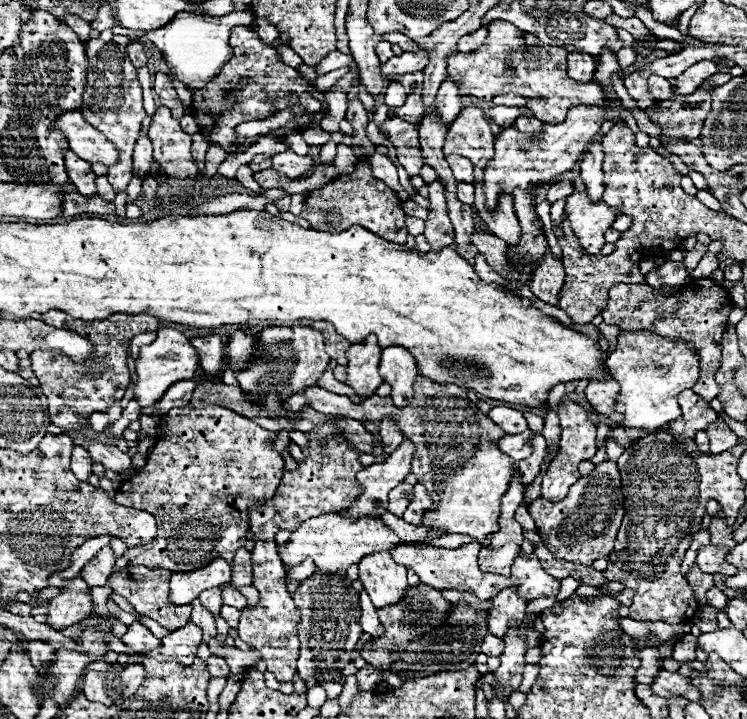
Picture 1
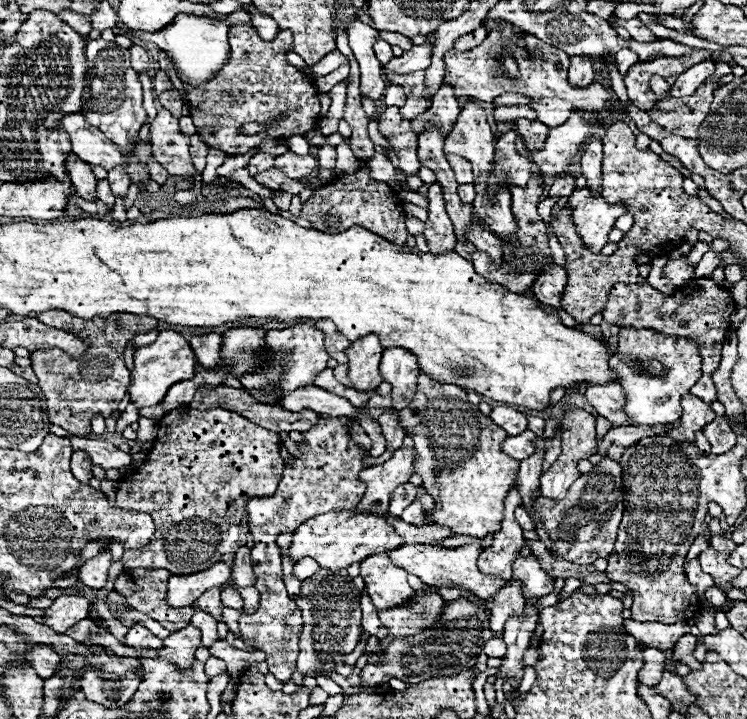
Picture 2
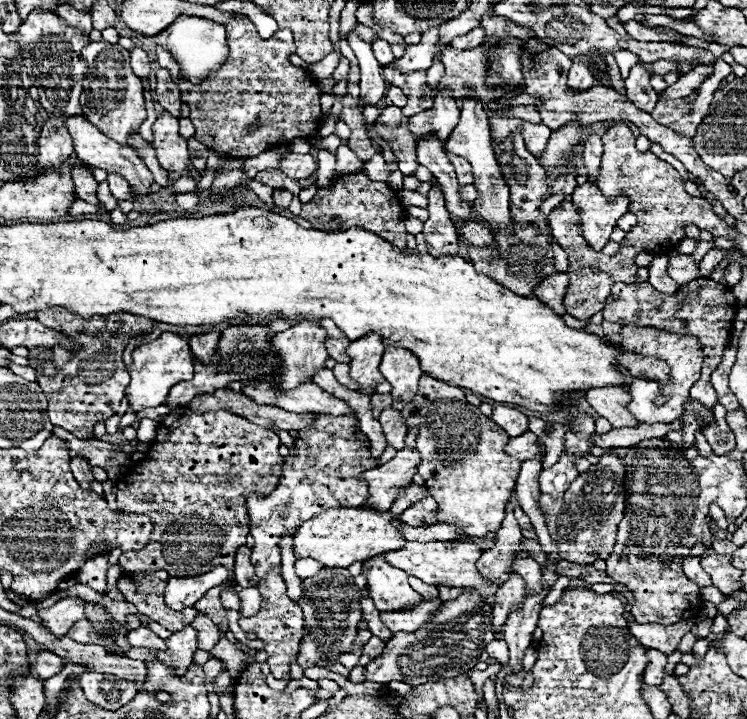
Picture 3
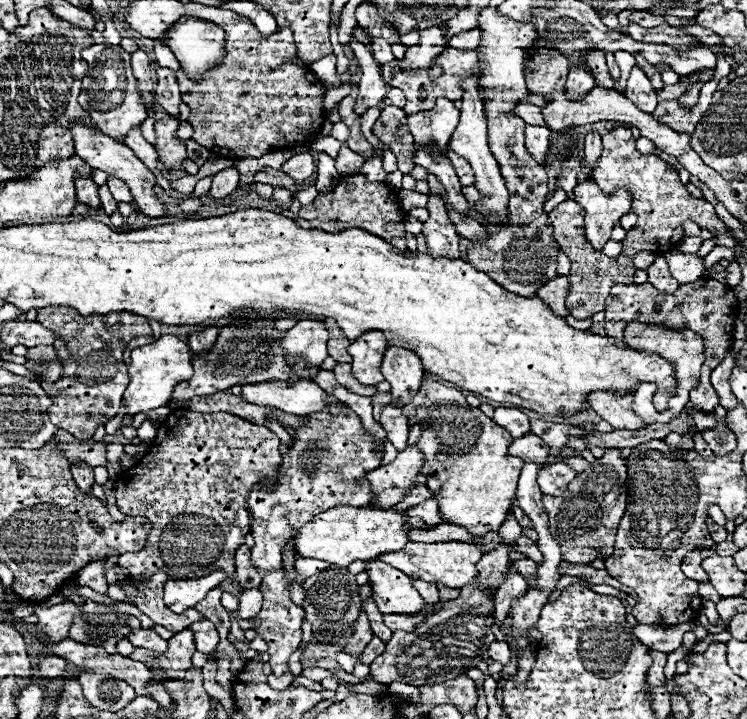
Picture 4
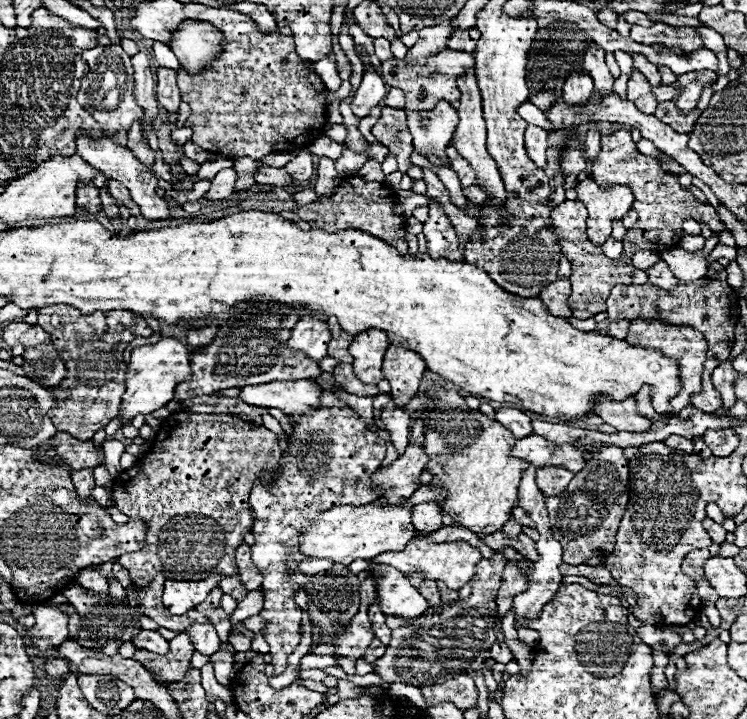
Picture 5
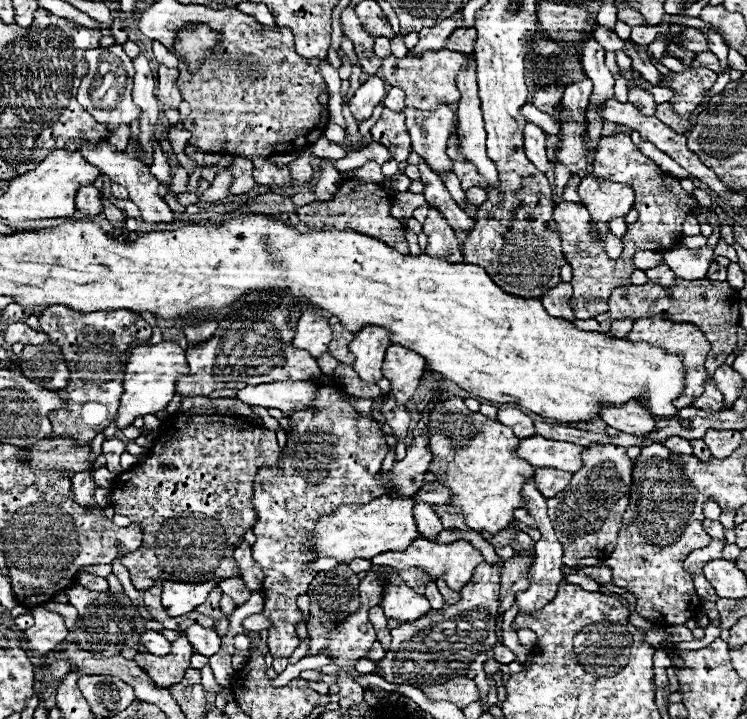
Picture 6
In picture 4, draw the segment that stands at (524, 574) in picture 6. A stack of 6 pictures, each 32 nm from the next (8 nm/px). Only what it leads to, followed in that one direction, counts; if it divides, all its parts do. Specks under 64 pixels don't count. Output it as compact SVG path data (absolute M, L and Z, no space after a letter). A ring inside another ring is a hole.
M510 568L506 572L506 580L494 594L494 626L502 626L502 622L510 614L512 602L520 598L524 592L526 592L526 580L514 568Z

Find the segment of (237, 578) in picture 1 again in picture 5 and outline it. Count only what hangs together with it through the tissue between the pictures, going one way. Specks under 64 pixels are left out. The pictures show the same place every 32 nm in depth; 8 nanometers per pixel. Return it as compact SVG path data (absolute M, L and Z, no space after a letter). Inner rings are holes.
M242 544L236 550L236 566L238 566L238 578L244 584L246 590L258 590L262 584L260 570L250 560L250 546Z

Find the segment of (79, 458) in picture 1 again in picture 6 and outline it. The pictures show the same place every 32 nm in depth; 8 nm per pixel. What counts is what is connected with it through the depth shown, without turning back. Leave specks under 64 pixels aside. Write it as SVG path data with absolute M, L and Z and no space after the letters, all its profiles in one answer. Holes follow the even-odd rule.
M84 470L84 472L74 472L72 476L72 490L74 490L74 500L78 504L96 504L94 502L94 492L96 484L92 480L92 472Z

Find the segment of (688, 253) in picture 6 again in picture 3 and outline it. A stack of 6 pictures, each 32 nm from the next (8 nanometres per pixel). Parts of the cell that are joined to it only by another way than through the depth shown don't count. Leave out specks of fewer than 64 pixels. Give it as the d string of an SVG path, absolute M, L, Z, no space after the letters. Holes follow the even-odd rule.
M670 254L666 272L678 286L684 286L698 278L698 264L688 254L678 254L678 256Z

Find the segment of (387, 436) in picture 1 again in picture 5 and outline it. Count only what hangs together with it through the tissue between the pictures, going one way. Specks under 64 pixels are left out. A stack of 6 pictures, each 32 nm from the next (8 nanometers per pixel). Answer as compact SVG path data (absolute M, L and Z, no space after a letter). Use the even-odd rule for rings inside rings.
M388 402L382 408L382 418L380 418L382 426L388 430L392 444L396 446L398 452L404 452L404 448L408 446L408 434L410 434L410 416L404 414L402 408L396 408L394 402Z

